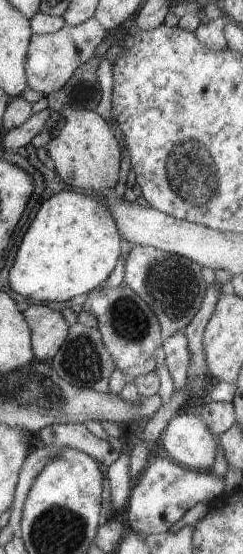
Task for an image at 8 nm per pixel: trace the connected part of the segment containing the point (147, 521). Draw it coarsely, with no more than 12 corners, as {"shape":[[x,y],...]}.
{"shape":[[150,455],[128,499],[128,525],[164,534],[224,477]]}

